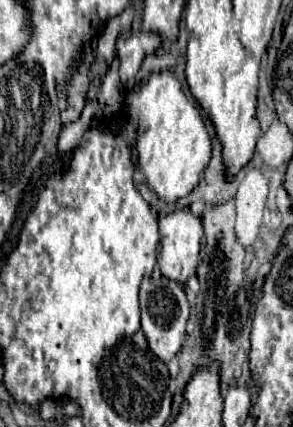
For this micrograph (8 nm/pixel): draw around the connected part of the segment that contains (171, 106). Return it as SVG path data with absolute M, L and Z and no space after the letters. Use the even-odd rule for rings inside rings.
M164 69L164 71L154 73L148 83L132 87L126 95L126 105L128 105L128 113L134 119L138 119L138 123L140 123L138 147L136 147L138 165L140 165L140 171L144 173L150 189L154 189L162 201L176 201L180 197L186 197L198 185L198 179L204 173L204 169L208 167L210 157L212 157L212 137L198 111L194 97L186 95L182 83L178 81L178 77L172 69Z

